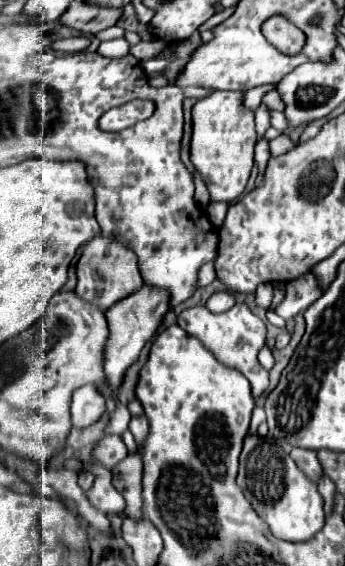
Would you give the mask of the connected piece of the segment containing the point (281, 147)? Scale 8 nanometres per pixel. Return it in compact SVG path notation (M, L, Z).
M280 134L278 138L270 140L270 156L282 156L292 148L294 148L294 142L286 134Z

